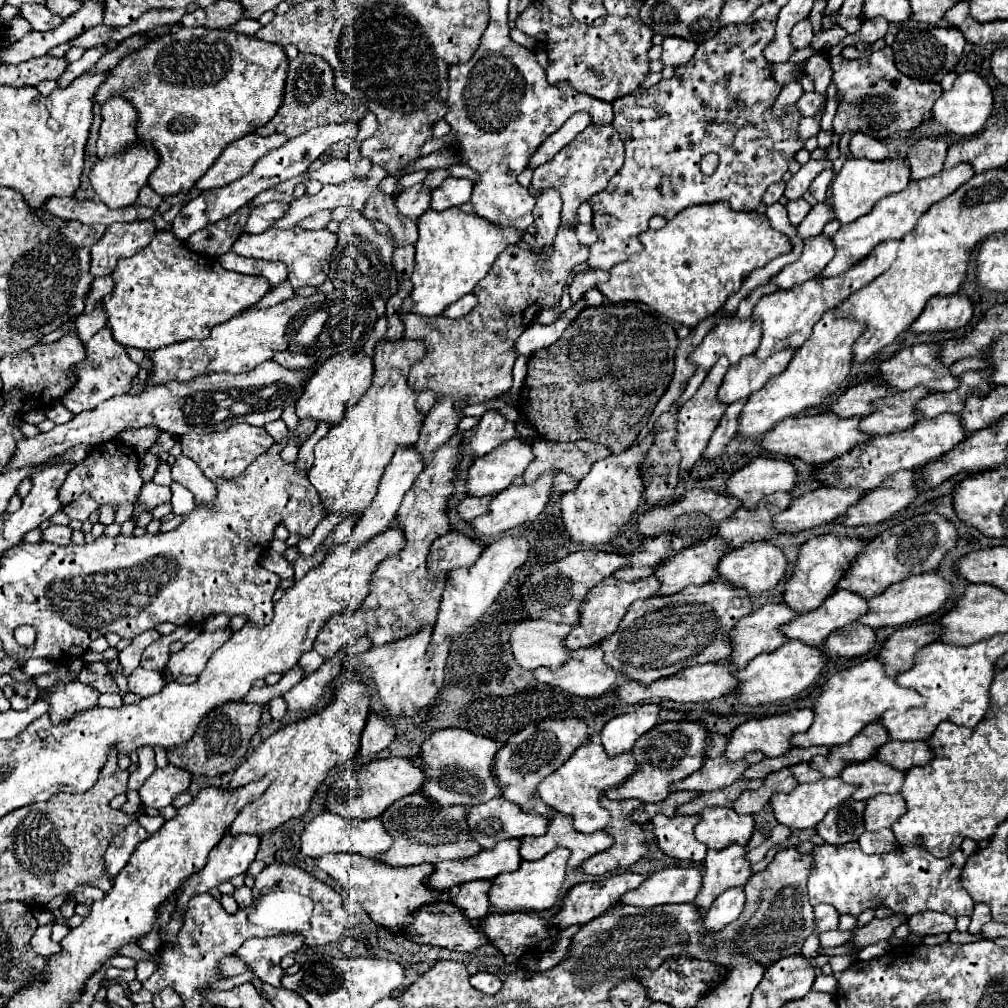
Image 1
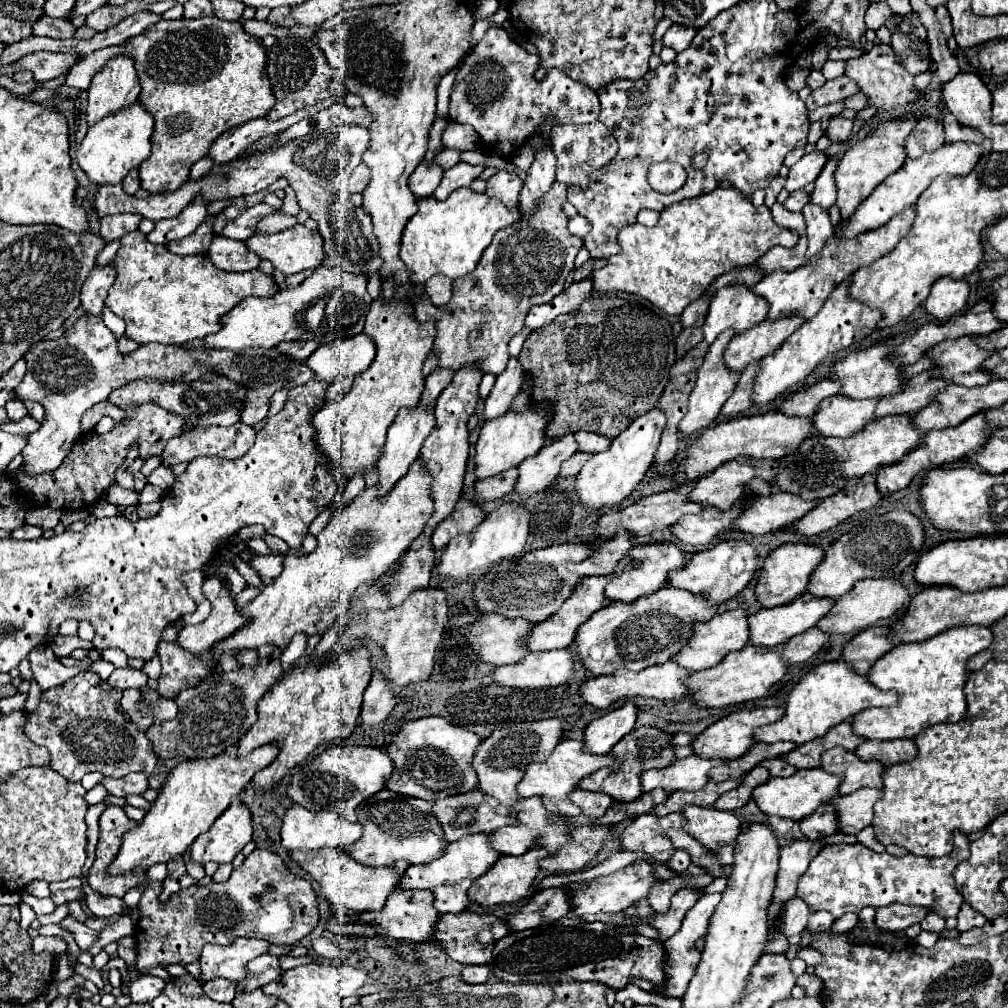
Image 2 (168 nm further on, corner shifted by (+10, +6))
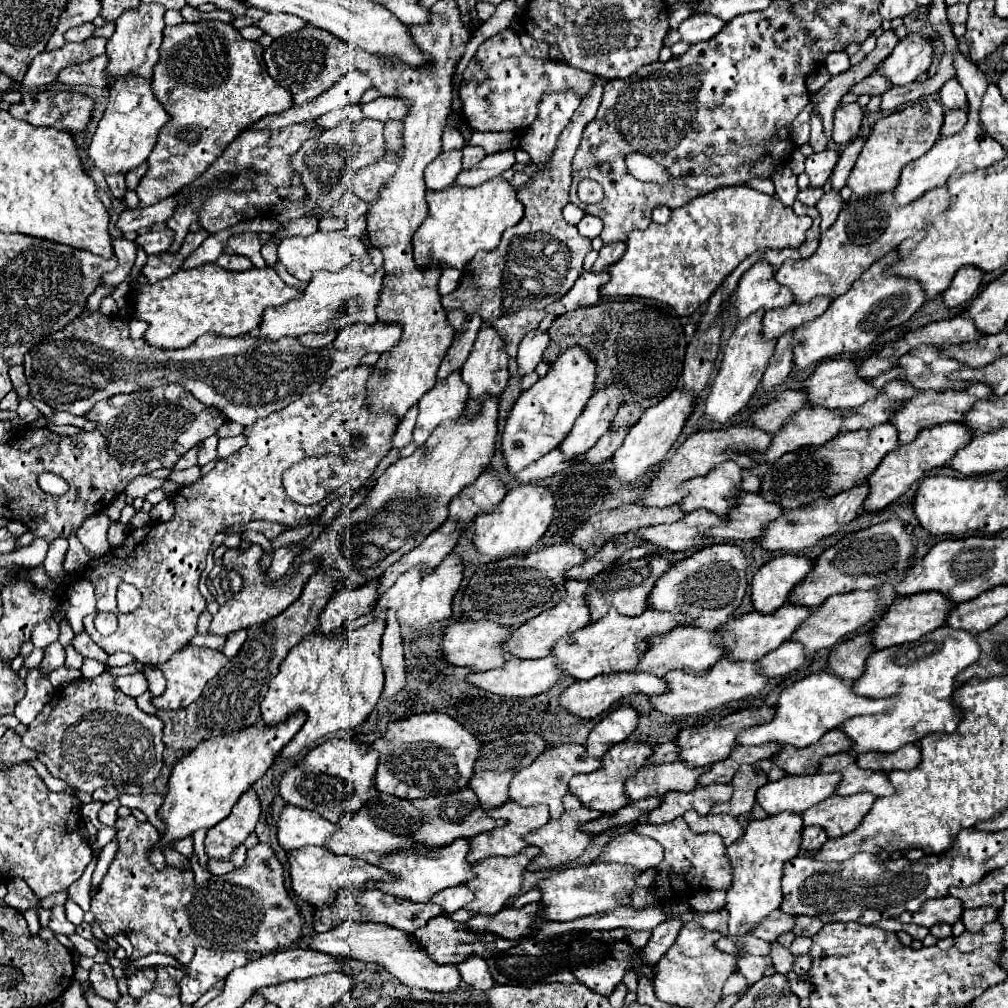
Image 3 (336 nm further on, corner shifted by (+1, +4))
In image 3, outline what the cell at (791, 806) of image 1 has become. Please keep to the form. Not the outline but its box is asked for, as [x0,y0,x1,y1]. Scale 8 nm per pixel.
[757,773,841,815]

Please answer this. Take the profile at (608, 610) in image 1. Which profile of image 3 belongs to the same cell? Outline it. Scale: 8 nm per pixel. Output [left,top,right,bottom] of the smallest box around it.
[505,581,589,659]

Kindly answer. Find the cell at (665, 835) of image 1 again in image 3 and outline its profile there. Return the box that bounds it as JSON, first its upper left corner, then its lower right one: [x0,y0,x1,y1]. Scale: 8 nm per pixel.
[597,831,663,873]

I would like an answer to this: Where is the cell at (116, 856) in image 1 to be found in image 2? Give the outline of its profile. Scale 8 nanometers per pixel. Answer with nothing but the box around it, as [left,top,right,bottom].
[88,807,318,969]

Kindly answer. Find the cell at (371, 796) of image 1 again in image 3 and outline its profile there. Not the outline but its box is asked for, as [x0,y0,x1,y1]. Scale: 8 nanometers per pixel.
[279,739,379,823]

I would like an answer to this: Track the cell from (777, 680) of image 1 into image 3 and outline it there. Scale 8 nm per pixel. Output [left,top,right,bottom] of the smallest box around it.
[649,657,769,715]

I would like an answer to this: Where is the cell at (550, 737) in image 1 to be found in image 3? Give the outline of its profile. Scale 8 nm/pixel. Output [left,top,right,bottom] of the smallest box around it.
[471,733,549,811]

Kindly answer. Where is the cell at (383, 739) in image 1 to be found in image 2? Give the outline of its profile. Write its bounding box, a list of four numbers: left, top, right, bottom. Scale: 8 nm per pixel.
[360,669,396,727]

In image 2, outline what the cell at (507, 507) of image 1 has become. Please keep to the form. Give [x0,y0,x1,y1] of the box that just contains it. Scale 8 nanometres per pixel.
[516,433,578,495]

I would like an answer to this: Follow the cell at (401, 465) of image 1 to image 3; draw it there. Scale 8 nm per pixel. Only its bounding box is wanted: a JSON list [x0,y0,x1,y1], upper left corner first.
[413,375,467,449]

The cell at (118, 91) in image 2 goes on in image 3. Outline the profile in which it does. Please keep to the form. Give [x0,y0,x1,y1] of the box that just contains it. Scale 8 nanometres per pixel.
[107,5,163,87]

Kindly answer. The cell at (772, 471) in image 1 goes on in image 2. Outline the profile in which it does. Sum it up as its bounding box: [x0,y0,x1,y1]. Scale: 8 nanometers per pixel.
[688,461,756,509]

